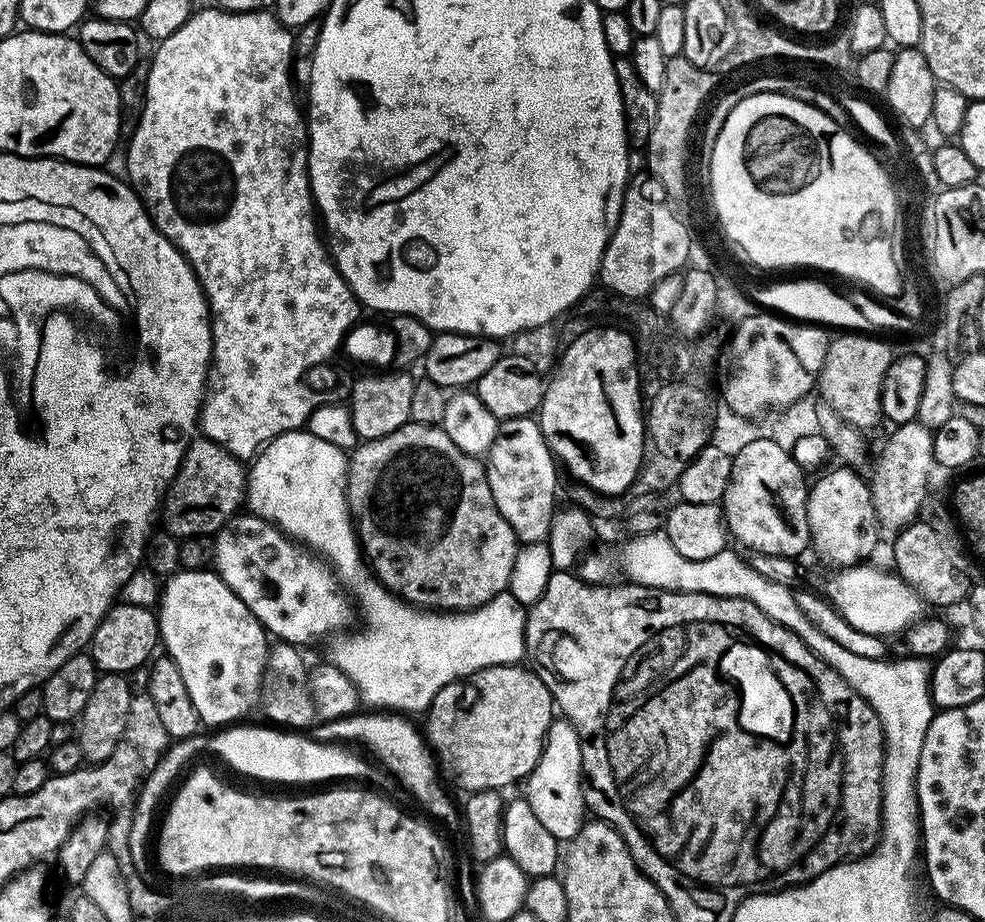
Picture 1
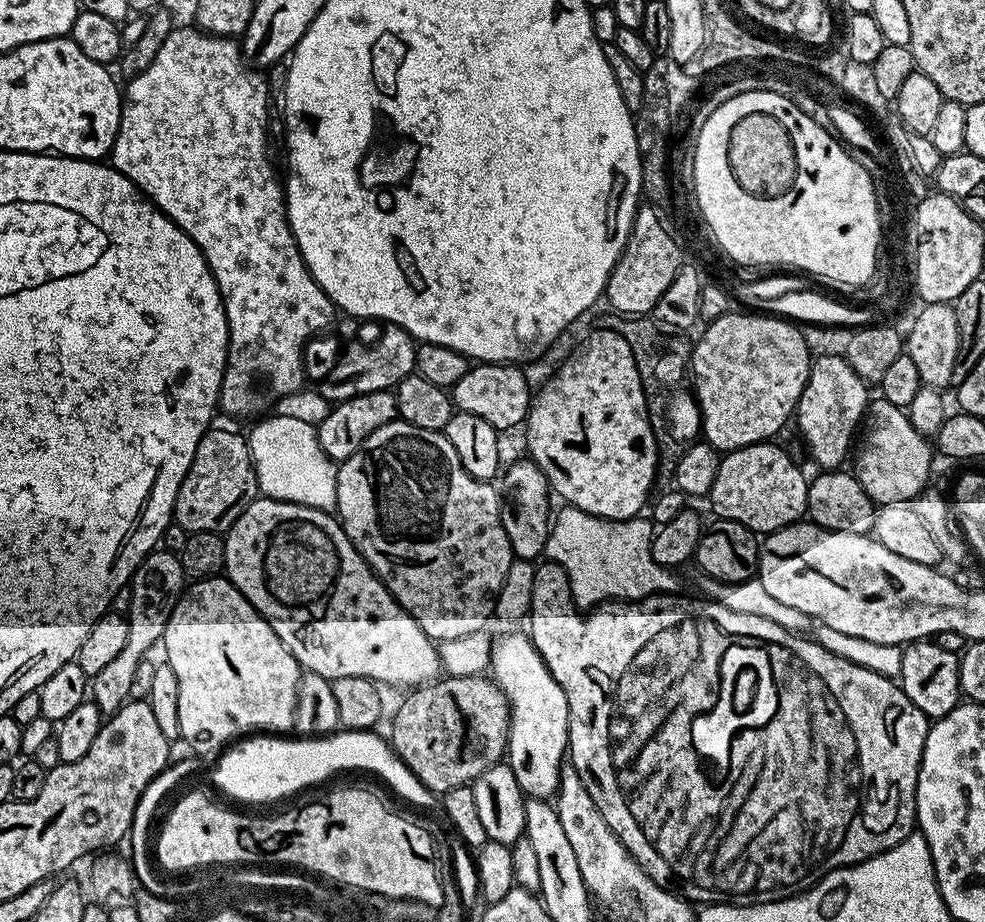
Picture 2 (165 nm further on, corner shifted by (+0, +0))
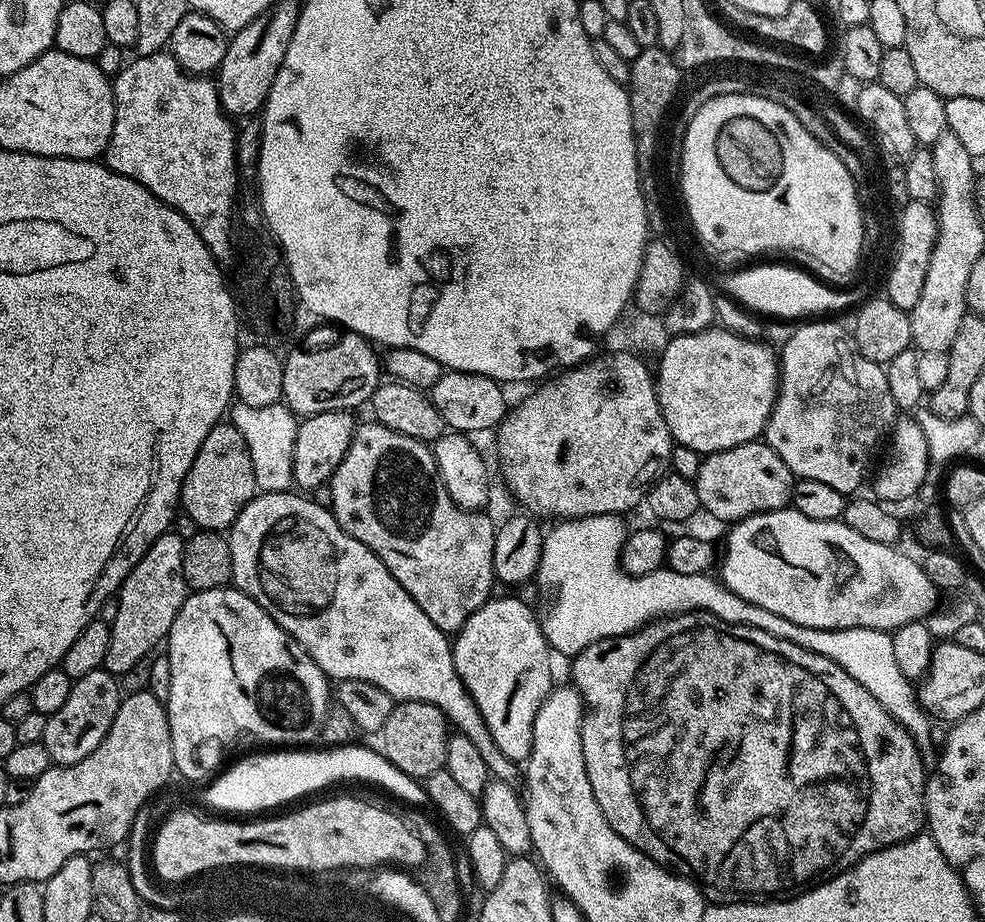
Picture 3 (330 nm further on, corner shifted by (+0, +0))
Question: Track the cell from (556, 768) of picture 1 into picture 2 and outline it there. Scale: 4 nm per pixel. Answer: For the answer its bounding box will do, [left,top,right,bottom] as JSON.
[490,632,568,798]

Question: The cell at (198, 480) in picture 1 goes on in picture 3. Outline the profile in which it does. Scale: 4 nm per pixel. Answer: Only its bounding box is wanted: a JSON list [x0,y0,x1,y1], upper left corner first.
[178,422,257,533]

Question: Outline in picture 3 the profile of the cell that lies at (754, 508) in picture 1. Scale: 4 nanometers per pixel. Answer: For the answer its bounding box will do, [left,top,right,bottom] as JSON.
[695,439,794,522]

